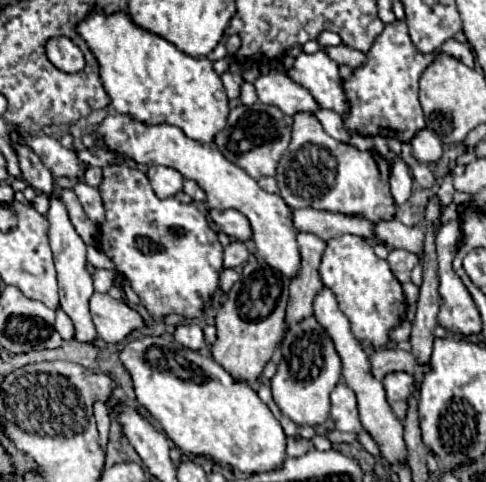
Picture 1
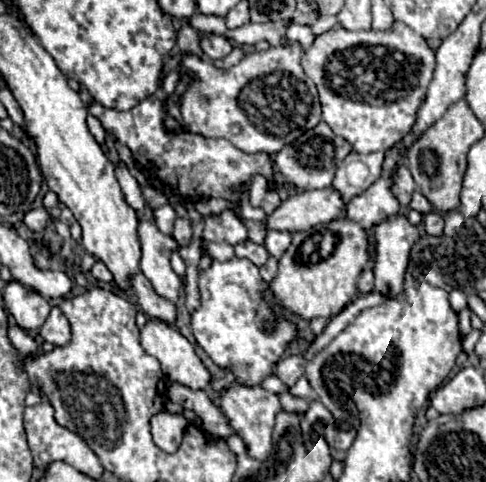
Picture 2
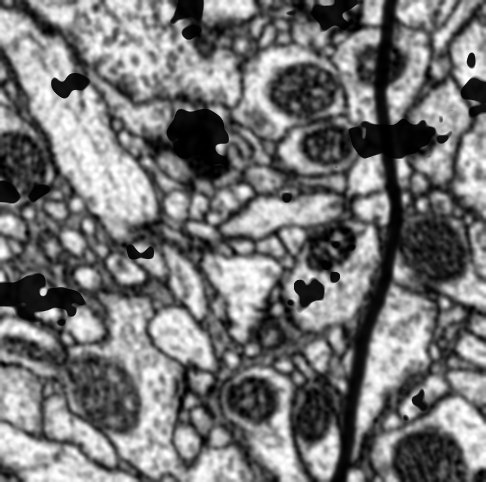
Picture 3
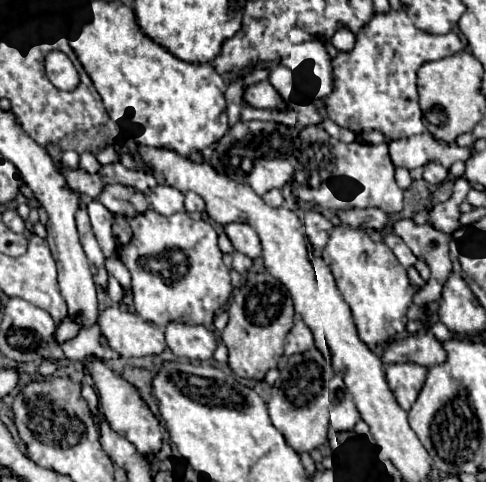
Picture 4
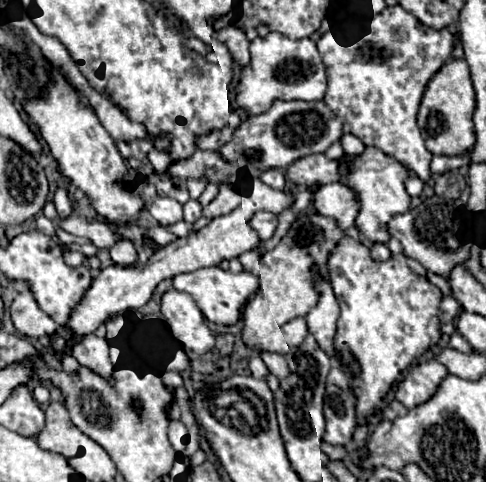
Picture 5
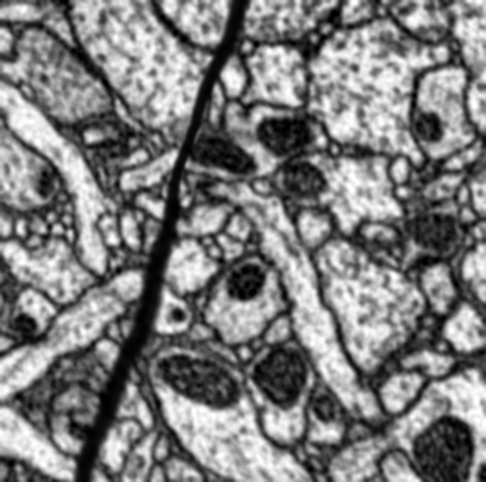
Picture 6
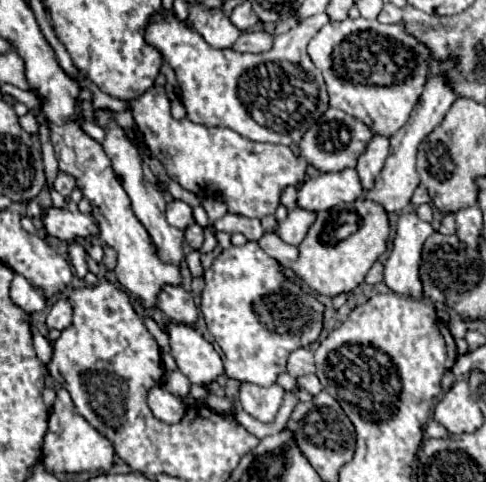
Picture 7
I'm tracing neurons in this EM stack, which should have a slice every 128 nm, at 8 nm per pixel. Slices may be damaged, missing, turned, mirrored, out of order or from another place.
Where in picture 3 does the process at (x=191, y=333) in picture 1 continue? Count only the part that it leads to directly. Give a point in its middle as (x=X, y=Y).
(x=186, y=284)

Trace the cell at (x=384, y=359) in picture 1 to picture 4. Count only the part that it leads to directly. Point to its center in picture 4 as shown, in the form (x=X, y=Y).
(x=425, y=350)

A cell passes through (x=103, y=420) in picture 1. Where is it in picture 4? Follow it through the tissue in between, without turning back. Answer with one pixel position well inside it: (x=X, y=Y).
(x=89, y=393)

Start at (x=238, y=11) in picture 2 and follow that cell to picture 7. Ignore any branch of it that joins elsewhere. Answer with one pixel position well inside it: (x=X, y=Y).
(x=244, y=18)

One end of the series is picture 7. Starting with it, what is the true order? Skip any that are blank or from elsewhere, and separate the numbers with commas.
7, 2, 3, 5, 6, 4, 1

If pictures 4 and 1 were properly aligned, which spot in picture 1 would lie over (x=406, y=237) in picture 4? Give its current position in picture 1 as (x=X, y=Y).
(x=408, y=249)

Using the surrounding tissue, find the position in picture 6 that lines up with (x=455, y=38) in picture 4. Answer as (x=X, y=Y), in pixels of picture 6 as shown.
(x=448, y=47)

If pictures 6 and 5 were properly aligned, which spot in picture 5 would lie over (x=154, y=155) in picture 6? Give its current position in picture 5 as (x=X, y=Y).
(x=140, y=162)

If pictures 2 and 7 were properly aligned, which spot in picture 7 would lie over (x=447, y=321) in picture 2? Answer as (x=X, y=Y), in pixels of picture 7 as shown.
(x=439, y=333)

